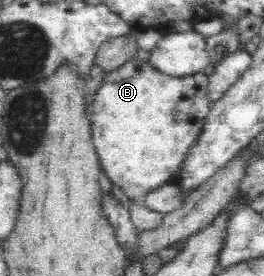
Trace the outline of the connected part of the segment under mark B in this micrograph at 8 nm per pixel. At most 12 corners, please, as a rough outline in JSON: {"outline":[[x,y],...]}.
{"outline":[[149,60],[107,73],[88,107],[122,197],[175,178],[209,115],[208,71]]}

